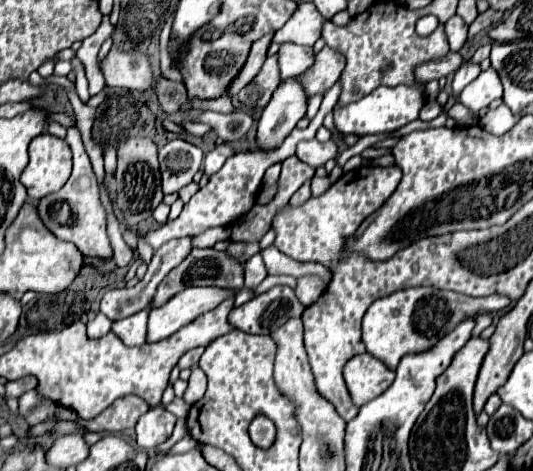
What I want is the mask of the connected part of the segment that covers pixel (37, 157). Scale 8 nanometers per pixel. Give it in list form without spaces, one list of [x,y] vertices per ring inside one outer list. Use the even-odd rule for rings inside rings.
[[[49,132],[35,136],[29,144],[29,164],[21,174],[31,200],[41,200],[45,194],[57,192],[71,174],[71,148],[67,140]]]

